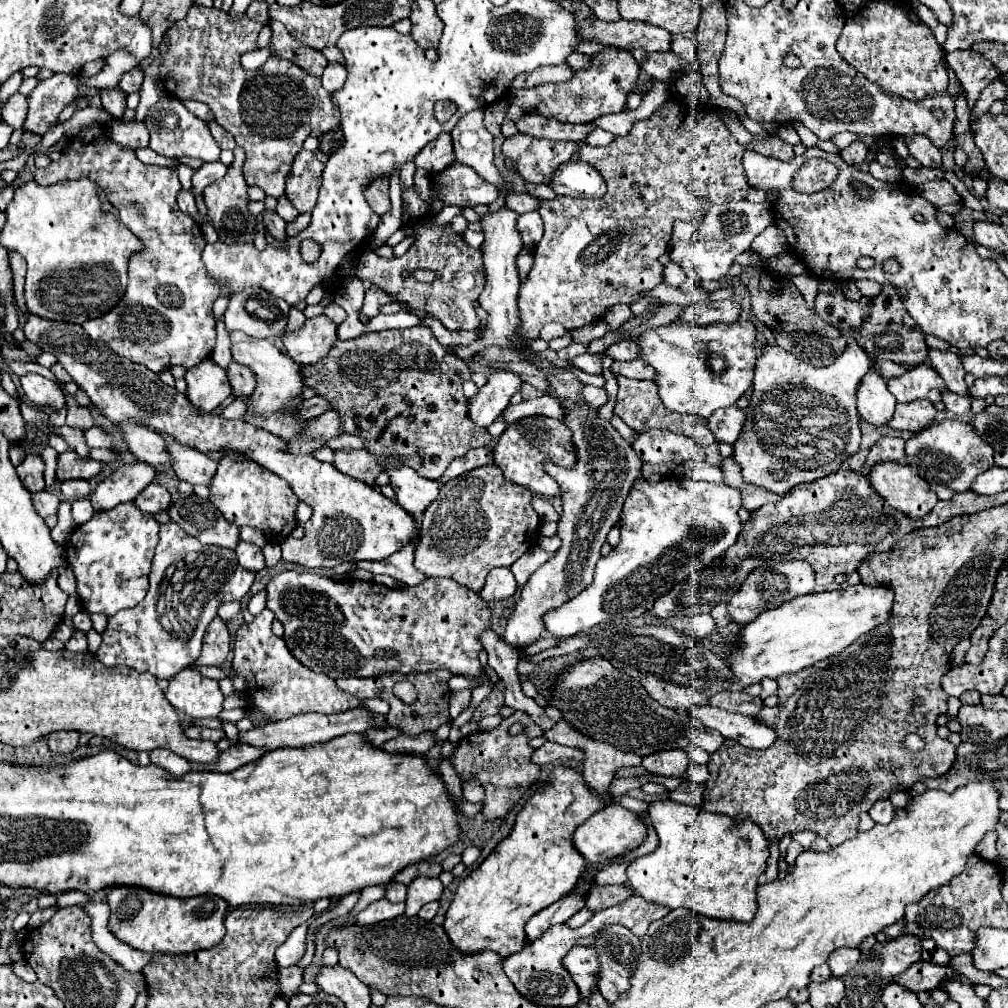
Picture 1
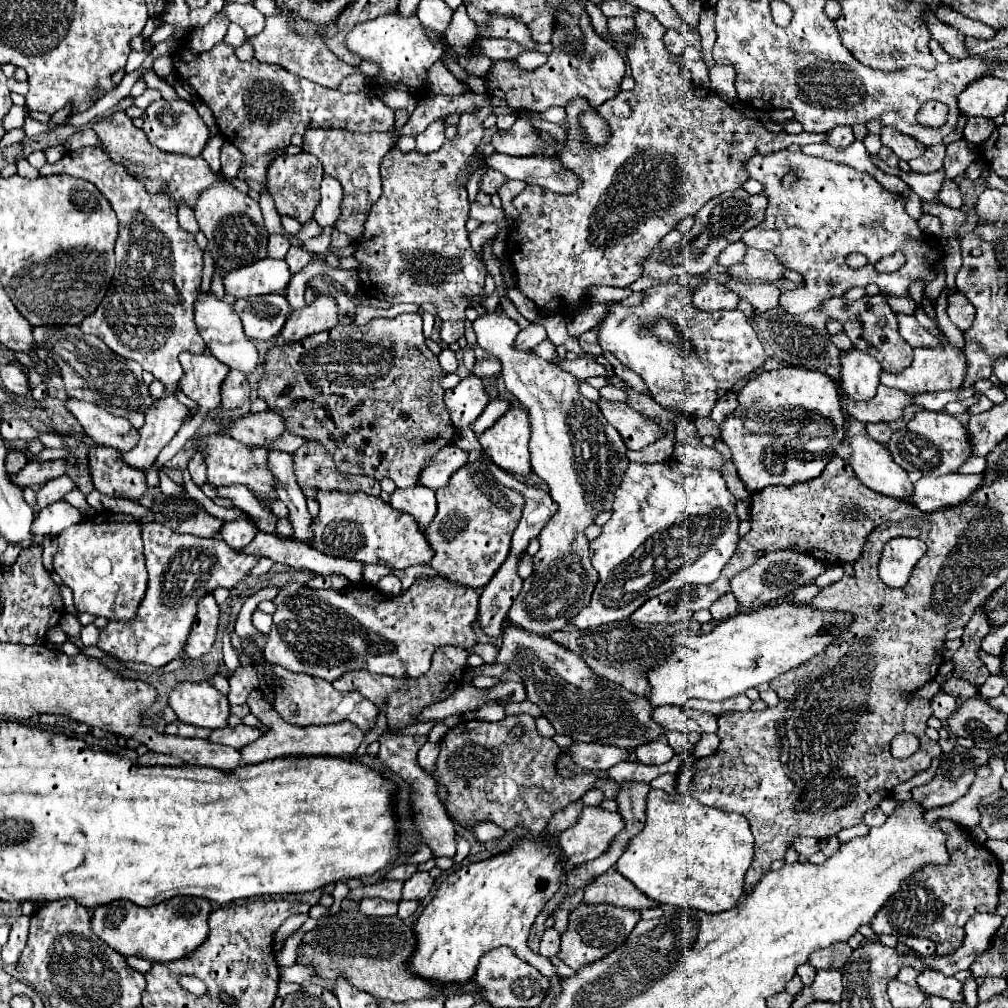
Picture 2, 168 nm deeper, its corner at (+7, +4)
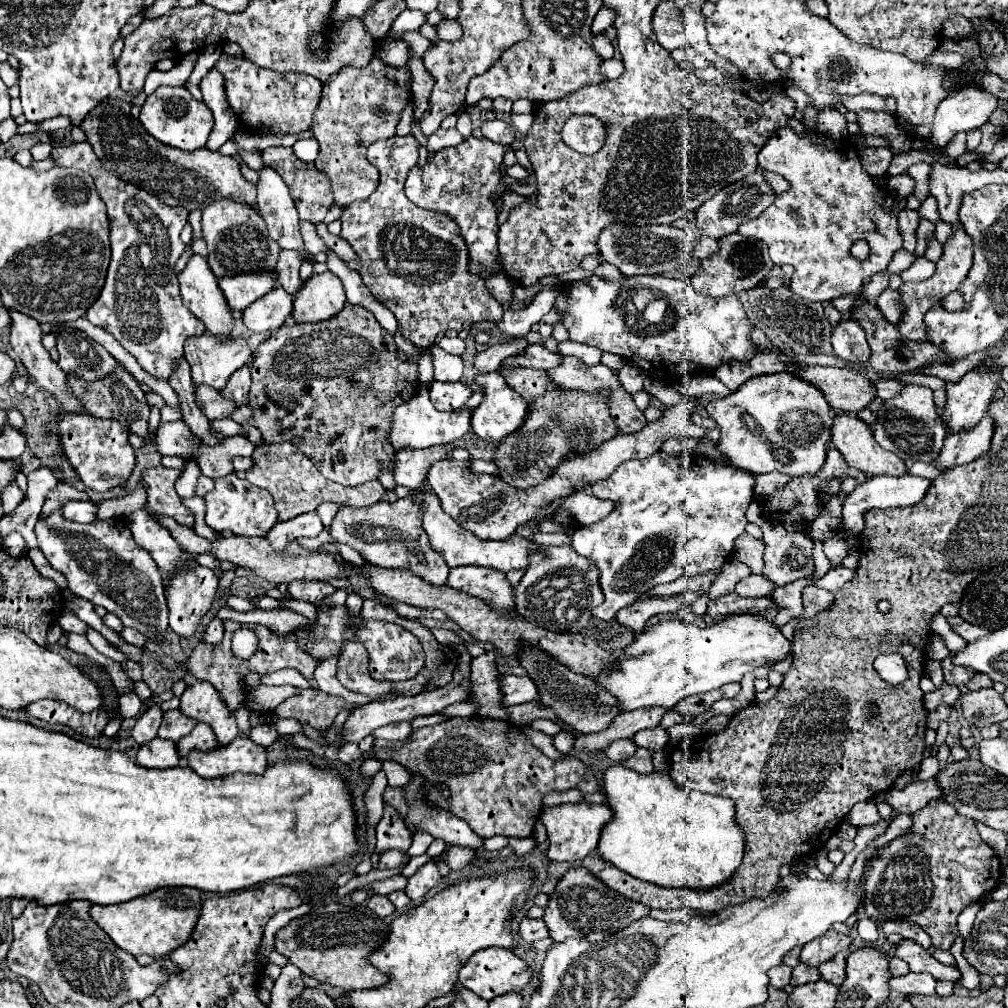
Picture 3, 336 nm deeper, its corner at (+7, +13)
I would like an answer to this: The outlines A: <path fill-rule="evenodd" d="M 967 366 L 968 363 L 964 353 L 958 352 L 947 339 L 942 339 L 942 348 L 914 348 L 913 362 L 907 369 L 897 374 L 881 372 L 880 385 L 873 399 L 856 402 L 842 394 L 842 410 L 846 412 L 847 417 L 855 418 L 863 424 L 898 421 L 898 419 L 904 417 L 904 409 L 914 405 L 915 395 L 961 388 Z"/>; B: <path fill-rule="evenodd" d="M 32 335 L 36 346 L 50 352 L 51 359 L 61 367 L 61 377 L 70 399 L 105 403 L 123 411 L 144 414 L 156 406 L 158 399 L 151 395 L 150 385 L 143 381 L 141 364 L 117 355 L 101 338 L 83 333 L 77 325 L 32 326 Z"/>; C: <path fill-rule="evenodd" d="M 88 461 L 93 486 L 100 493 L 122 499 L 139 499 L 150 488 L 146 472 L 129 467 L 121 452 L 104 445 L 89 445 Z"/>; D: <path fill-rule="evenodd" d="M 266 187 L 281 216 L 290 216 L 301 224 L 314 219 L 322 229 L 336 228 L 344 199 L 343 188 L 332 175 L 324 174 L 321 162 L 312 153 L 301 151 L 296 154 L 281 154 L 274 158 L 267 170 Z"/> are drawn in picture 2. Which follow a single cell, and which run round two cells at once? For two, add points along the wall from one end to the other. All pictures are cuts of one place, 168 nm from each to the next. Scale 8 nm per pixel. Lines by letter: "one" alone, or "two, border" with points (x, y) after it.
A: two, border (880, 384), (905, 390), (913, 396)
B: one
C: one
D: two, border (324, 174), (319, 184), (319, 200), (313, 210), (312, 216), (314, 218)

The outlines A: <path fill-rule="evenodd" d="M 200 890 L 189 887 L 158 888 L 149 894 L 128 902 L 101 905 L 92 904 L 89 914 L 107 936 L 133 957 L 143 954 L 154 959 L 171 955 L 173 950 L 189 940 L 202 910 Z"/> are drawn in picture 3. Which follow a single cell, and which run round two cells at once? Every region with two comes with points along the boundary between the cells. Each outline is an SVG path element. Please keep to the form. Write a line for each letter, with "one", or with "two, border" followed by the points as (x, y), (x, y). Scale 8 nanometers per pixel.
A: one

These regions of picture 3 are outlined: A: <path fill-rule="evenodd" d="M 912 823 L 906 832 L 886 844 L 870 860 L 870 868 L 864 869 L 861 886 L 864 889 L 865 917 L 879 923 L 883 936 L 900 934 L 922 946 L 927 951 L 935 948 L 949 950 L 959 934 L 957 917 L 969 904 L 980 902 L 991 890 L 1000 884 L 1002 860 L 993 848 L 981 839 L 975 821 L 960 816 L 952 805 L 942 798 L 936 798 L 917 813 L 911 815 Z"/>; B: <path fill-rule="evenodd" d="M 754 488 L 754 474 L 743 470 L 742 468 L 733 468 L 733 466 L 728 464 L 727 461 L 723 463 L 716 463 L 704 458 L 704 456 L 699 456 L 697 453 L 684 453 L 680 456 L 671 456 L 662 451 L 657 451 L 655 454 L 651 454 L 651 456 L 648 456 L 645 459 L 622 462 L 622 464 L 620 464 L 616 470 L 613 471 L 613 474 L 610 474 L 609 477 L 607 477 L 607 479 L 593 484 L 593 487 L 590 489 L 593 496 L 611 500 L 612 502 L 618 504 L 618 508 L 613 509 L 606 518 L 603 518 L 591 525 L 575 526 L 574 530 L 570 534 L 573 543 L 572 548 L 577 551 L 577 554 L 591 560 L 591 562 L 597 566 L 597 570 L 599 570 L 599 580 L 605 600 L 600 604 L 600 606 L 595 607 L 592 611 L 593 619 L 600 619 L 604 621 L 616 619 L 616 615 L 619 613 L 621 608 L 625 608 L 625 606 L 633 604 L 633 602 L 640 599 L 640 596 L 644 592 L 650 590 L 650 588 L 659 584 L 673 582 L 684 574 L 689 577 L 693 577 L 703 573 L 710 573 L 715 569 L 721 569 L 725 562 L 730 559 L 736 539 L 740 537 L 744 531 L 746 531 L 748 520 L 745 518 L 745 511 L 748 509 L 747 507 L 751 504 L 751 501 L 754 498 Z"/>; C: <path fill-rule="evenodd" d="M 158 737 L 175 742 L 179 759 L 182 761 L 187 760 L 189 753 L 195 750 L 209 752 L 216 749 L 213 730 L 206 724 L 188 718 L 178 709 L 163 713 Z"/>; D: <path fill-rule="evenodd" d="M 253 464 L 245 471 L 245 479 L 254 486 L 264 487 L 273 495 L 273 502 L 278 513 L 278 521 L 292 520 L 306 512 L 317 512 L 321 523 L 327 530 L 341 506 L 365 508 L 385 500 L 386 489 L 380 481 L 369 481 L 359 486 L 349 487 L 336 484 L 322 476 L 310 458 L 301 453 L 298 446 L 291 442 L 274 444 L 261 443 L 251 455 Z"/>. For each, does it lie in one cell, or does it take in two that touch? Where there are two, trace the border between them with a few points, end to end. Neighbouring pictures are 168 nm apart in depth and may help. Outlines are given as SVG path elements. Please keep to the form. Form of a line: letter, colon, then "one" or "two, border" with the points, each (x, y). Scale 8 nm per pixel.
A: two, border (879, 923), (887, 919), (913, 921), (929, 936), (933, 948)
B: one
C: two, border (198, 723), (187, 733), (176, 743)
D: two, border (338, 507), (332, 501), (325, 501), (315, 510)

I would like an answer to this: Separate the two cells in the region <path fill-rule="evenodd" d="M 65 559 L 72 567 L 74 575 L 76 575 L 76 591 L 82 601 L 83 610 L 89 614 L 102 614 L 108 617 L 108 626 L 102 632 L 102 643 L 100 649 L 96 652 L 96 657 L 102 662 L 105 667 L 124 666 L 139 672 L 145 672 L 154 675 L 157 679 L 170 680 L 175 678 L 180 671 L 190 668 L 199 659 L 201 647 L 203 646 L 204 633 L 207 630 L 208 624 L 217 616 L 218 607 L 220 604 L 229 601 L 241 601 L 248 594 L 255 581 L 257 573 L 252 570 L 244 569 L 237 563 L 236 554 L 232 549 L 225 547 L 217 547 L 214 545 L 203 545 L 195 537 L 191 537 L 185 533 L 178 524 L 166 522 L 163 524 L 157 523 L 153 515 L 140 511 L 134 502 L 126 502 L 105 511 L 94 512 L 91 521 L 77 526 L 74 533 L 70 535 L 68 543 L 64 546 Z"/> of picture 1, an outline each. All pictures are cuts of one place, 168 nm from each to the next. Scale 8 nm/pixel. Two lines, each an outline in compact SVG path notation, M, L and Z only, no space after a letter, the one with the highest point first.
M134 502L94 512L91 521L74 529L64 546L65 559L76 575L76 591L83 610L109 618L143 601L149 588L159 529L160 523L153 515L140 511Z
M176 523L160 524L148 592L136 607L118 611L113 617L109 617L108 626L101 633L102 643L95 654L97 659L105 667L124 666L152 674L157 679L175 678L180 671L186 667L190 668L196 659L199 659L204 633L208 624L217 616L220 604L241 601L250 591L256 576L255 571L244 569L240 563L237 563L236 554L232 549L203 545L198 539L185 533Z

